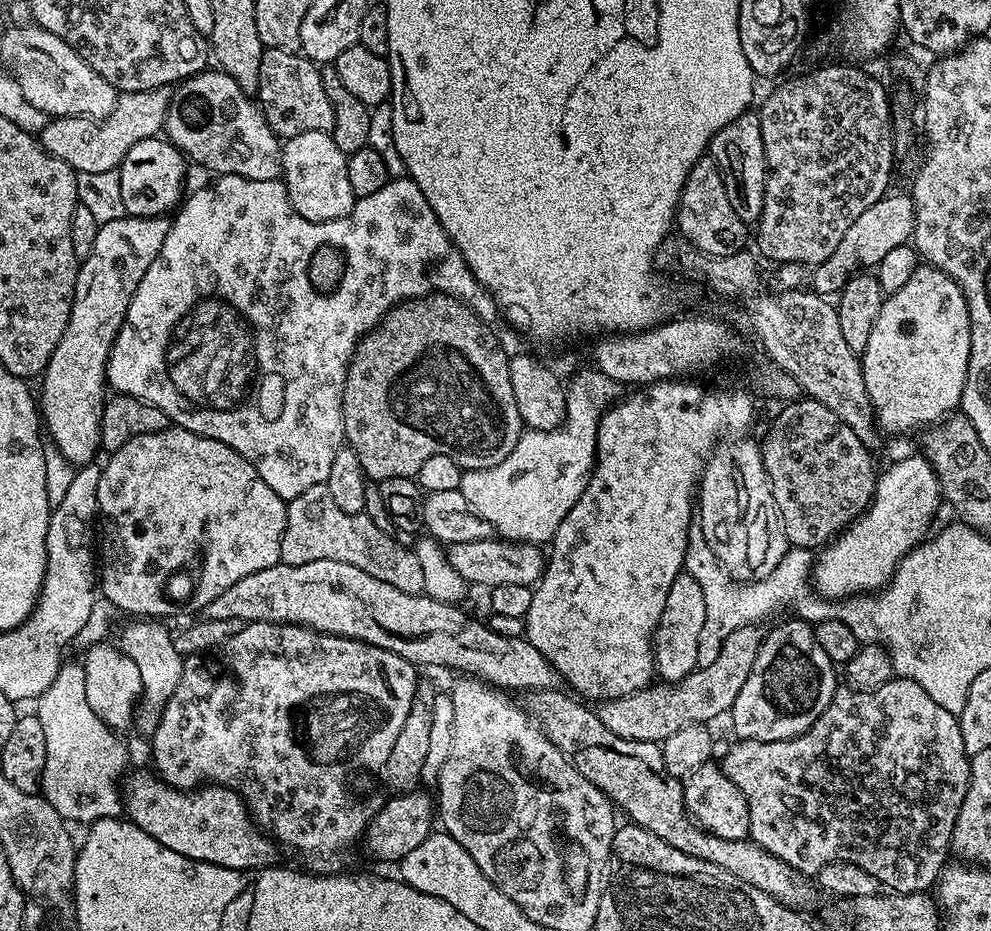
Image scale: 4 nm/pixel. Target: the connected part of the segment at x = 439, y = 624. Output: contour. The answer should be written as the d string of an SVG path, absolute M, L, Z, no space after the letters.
M319 560L318 562L306 562L306 566L290 566L289 564L275 564L274 566L270 566L266 570L258 570L258 574L246 574L246 578L242 578L238 582L234 582L234 586L230 586L223 594L218 594L218 598L214 598L214 602L210 602L210 606L206 610L207 618L238 618L239 620L245 622L274 622L275 624L297 624L298 626L302 626L303 628L312 628L316 632L325 632L326 634L330 634L331 636L345 636L346 638L350 638L351 640L361 640L362 642L366 642L370 646L378 646L382 650L390 650L394 654L398 654L398 658L402 658L403 660L410 661L411 664L415 664L417 666L423 666L423 664L445 664L448 668L458 668L460 673L469 674L471 677L483 680L485 684L489 686L495 686L501 690L512 690L508 688L518 688L521 693L525 692L537 692L538 690L546 690L547 688L560 688L562 684L562 677L556 673L554 668L550 666L548 662L546 662L546 658L542 653L538 650L534 650L534 646L531 642L527 640L524 636L515 636L514 638L506 638L502 634L498 634L492 628L489 628L487 623L483 619L481 620L471 620L470 617L467 616L466 613L463 612L463 607L454 605L454 604L443 604L442 602L438 602L434 598L430 598L429 596L425 596L423 594L406 594L402 590L398 590L398 586L390 586L390 582L378 582L378 578L370 578L370 574L366 574L366 570L358 570L358 566L349 566L346 562L330 562L329 560Z

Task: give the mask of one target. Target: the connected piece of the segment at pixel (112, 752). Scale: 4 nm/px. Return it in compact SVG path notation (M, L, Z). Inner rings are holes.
M61 663L56 677L34 704L34 715L42 722L42 734L46 734L46 766L40 779L40 787L44 799L50 802L50 806L54 806L54 810L58 810L65 822L87 826L102 818L121 815L122 792L118 781L125 775L124 763L128 760L128 748L116 737L119 735L114 729L106 726L106 722L102 722L102 718L98 718L94 710L90 710L90 702L86 702L83 663L68 663Z

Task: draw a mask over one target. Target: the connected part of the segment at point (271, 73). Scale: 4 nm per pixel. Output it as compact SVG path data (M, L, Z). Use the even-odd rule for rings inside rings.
M264 49L258 103L266 122L281 138L306 134L310 130L331 132L334 126L334 106L330 106L330 98L326 98L320 68L296 50Z

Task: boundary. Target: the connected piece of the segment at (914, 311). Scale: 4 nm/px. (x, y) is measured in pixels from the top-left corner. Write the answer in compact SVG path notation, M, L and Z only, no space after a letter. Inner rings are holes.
M922 266L918 270L914 270L914 275L906 281L906 286L902 286L902 290L891 293L891 295L885 299L882 310L878 310L878 318L874 322L874 330L870 330L870 342L866 342L866 350L860 356L860 369L866 382L866 394L870 398L870 402L876 413L877 425L879 425L885 433L887 433L886 431L912 432L915 428L924 430L929 426L935 426L941 423L945 417L955 413L957 409L959 409L962 390L966 386L966 370L970 362L971 333L970 314L966 306L966 298L962 294L958 282L954 282L954 278L950 278L946 273L937 268Z

